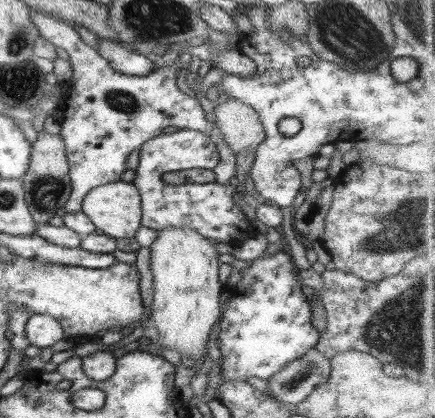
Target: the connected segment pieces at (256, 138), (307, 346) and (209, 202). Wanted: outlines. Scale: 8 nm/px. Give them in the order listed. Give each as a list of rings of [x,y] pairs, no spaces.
[[[228,99],[210,109],[216,116],[215,125],[221,131],[221,137],[235,156],[242,151],[256,152],[258,145],[265,141],[264,126],[250,105]]]
[[[285,248],[274,255],[264,253],[254,259],[250,267],[240,270],[242,279],[236,285],[226,285],[231,296],[221,314],[222,322],[217,339],[218,349],[224,357],[221,363],[222,379],[247,382],[250,376],[258,376],[261,380],[268,380],[317,346],[321,334],[312,325],[310,301],[303,292],[304,286],[296,279],[296,270],[293,258]]]
[[[182,129],[174,134],[160,134],[140,146],[139,164],[132,184],[138,189],[142,203],[142,226],[162,230],[168,226],[196,229],[209,240],[236,247],[258,233],[243,210],[232,198],[233,183],[181,184],[163,180],[163,175],[190,168],[213,169],[219,162],[216,144],[203,133]]]

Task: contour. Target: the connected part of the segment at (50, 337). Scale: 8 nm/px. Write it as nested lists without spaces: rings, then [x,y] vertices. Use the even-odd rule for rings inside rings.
[[[33,315],[30,317],[27,321],[25,332],[30,345],[40,349],[52,347],[66,338],[59,322],[45,315]]]

